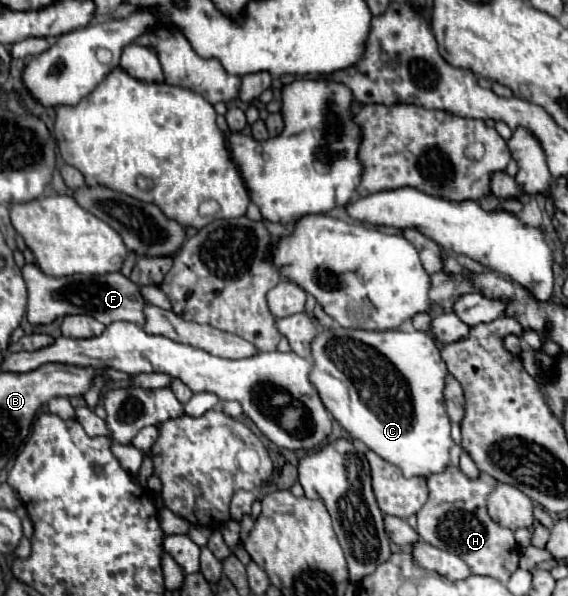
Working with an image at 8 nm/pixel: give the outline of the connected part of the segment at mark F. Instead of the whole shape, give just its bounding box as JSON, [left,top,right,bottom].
[22,264,144,324]

